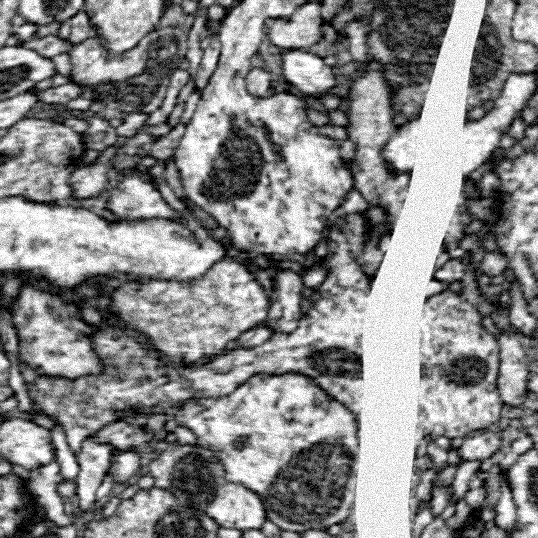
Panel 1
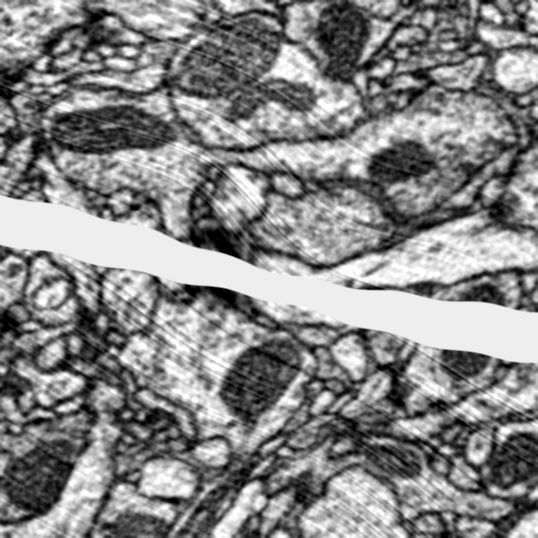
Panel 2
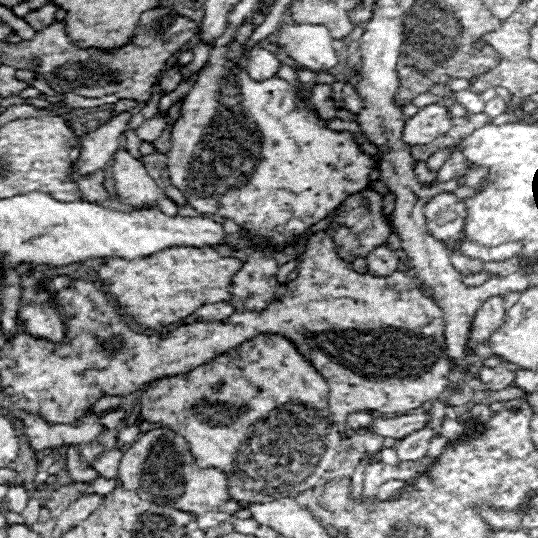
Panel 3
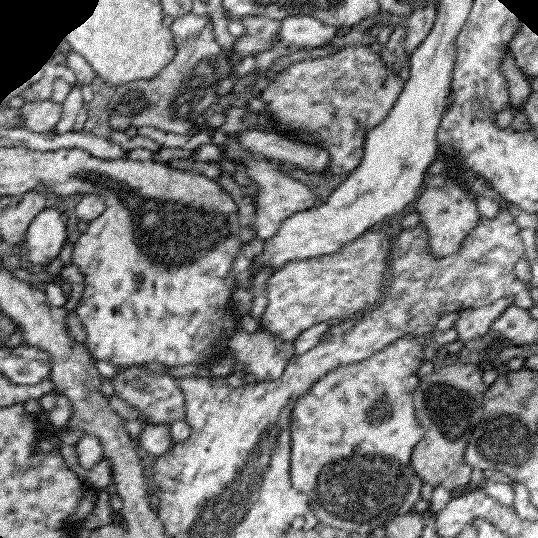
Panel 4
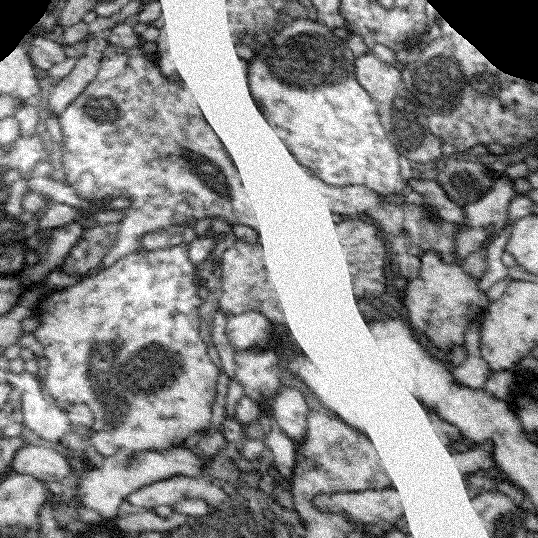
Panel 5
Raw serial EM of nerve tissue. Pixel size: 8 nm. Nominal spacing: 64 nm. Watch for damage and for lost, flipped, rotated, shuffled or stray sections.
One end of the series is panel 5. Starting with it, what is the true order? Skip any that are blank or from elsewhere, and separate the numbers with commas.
5, 1, 4, 3, 2

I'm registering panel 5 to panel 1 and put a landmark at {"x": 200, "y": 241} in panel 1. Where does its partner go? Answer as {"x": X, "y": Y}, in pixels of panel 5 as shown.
{"x": 220, "y": 324}

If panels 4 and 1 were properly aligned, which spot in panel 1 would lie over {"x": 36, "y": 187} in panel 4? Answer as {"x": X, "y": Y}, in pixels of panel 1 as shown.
{"x": 273, "y": 20}

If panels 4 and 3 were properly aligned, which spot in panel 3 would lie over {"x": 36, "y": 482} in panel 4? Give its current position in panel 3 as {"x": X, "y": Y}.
{"x": 496, "y": 199}

